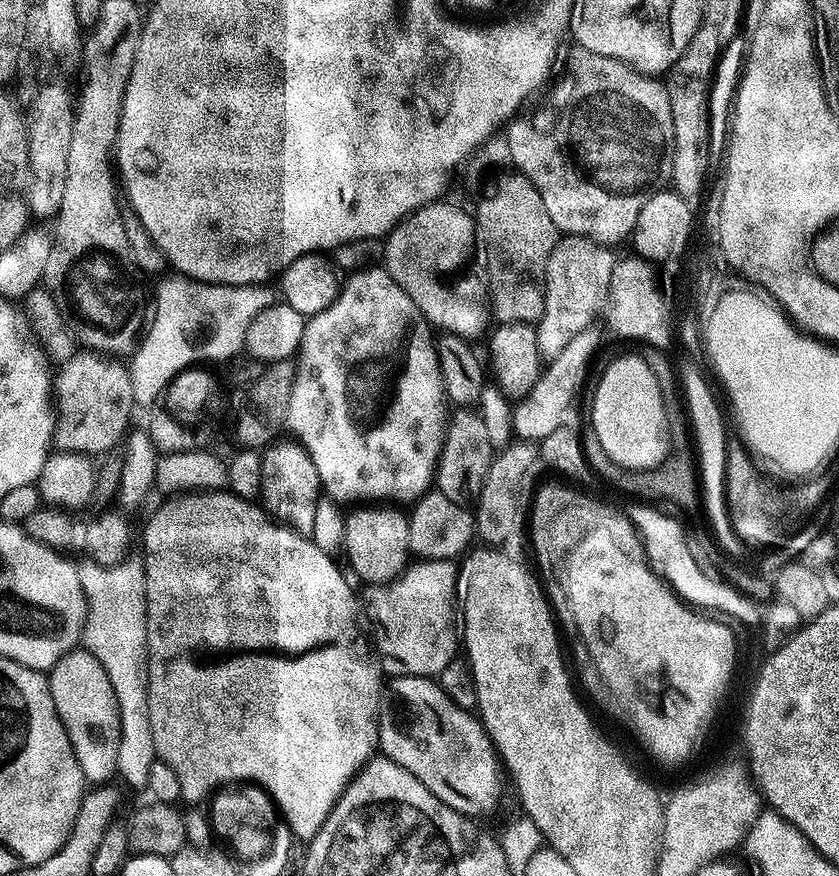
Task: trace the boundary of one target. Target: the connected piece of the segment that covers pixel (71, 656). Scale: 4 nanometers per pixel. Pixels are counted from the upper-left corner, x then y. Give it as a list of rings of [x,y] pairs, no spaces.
[[[73,650],[67,652],[60,661],[50,669],[48,676],[50,694],[54,698],[54,706],[66,734],[70,738],[70,746],[78,758],[78,766],[82,766],[85,781],[92,786],[100,786],[111,776],[117,775],[118,746],[120,745],[120,705],[116,702],[112,679],[108,671],[87,650]]]

